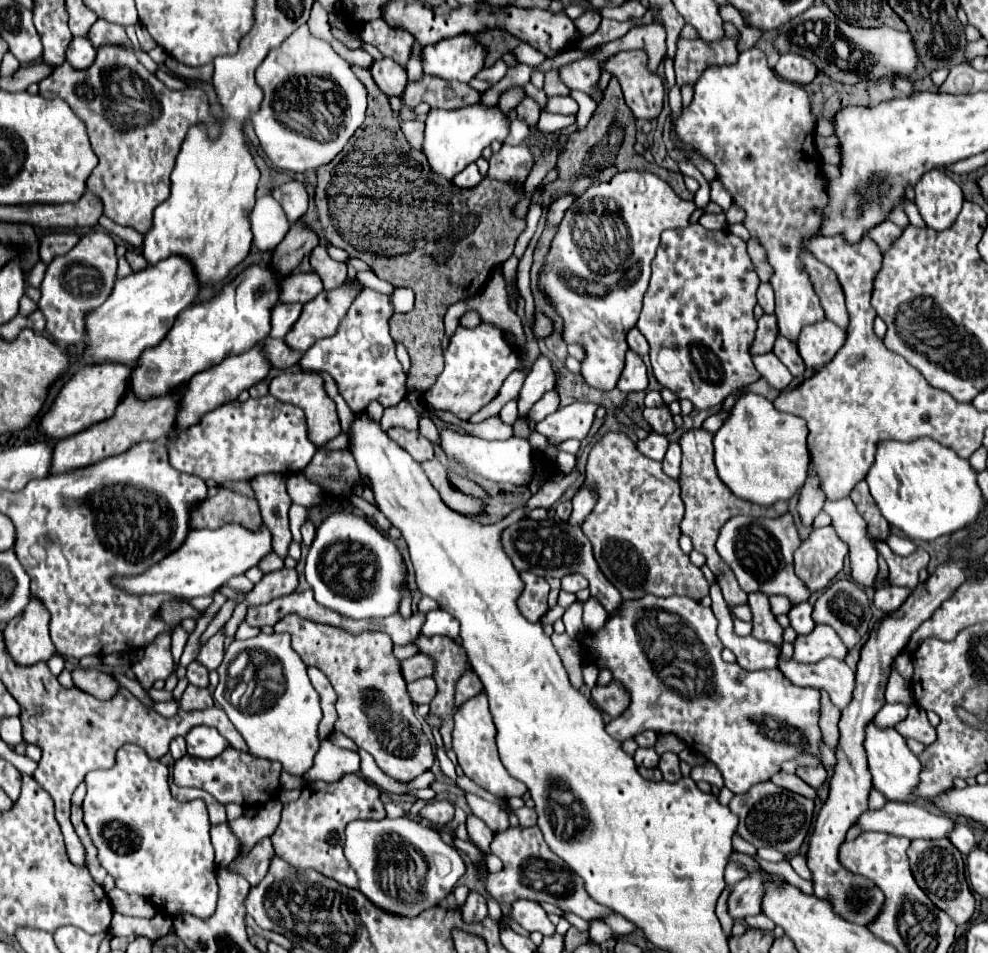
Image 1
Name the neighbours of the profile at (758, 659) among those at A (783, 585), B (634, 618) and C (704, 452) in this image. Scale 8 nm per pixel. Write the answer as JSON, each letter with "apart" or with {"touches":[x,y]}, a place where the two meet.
{"A":"apart","B":{"touches":[717,627]},"C":{"touches":[722,594]}}

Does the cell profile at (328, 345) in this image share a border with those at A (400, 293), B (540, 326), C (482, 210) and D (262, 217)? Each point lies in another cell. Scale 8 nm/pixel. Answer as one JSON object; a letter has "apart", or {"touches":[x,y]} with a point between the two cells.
{"A":{"touches":[391,304]},"B":"apart","C":{"touches":[389,329]},"D":"apart"}

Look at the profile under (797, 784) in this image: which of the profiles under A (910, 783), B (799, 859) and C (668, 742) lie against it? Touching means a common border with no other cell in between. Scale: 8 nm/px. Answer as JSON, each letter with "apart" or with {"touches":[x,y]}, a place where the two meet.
{"A":"apart","B":"apart","C":"apart"}

